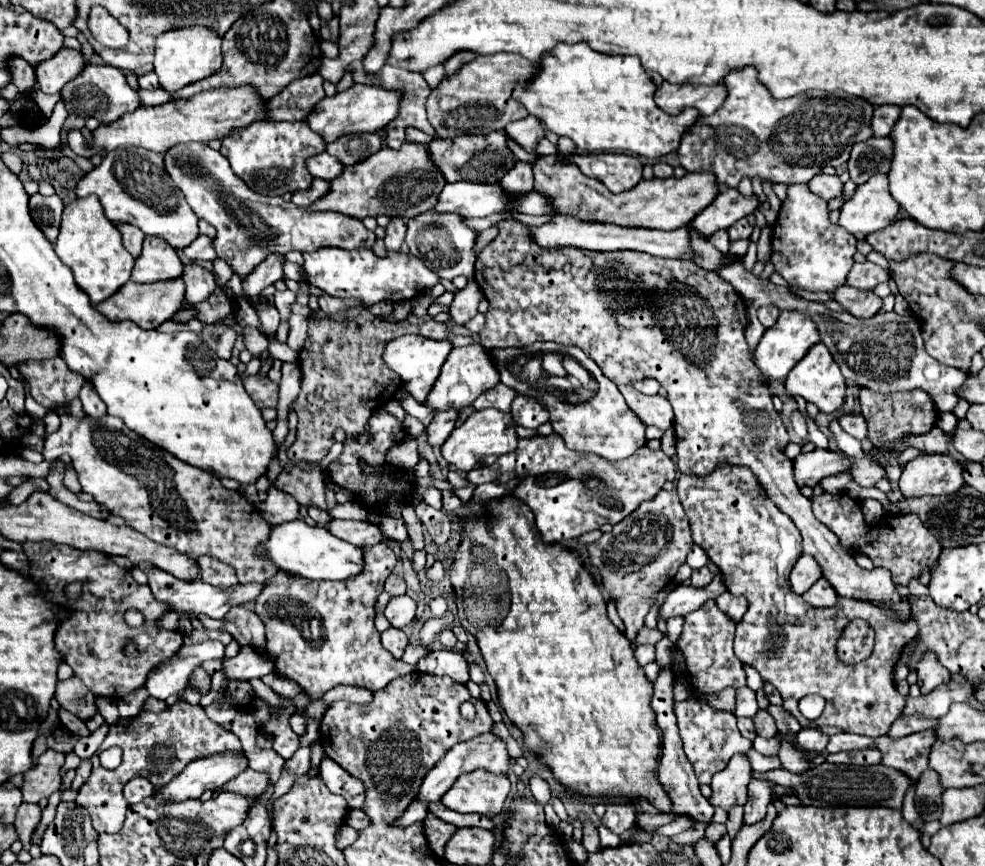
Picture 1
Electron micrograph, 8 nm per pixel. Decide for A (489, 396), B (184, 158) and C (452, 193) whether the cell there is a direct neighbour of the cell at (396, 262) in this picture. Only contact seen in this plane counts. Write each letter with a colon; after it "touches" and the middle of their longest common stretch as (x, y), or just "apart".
A: apart
B: touches (338, 247)
C: apart

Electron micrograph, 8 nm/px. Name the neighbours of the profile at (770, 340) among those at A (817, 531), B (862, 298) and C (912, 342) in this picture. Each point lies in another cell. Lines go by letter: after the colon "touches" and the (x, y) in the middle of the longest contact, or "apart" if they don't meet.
A: touches (758, 371)
B: apart
C: touches (807, 317)

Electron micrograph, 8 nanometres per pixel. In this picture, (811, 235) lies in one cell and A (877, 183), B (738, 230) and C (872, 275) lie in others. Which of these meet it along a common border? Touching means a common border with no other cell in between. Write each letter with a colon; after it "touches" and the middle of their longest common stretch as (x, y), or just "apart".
A: touches (845, 229)
B: apart
C: touches (848, 273)

